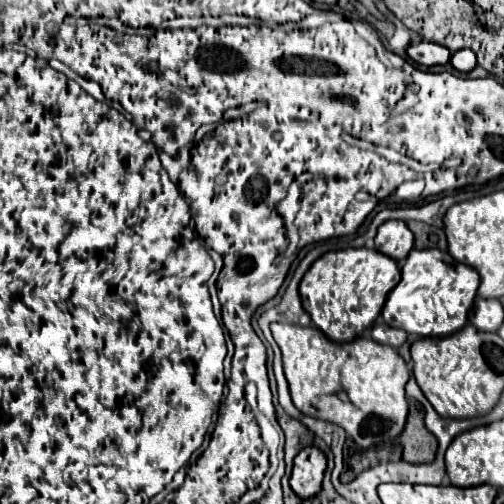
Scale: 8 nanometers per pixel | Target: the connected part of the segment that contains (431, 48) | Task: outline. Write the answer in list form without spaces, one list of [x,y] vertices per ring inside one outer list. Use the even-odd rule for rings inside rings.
[[[418,43],[418,45],[410,45],[408,47],[408,55],[420,63],[420,65],[426,65],[426,67],[432,67],[432,65],[446,65],[450,61],[450,49],[442,47],[442,45],[436,45],[436,43]]]

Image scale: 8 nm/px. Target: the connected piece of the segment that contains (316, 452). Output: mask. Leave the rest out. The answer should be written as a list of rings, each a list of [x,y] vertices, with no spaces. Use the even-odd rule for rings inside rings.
[[[316,447],[302,449],[294,459],[290,487],[302,499],[314,497],[320,491],[324,469],[326,469],[326,457],[320,449]]]

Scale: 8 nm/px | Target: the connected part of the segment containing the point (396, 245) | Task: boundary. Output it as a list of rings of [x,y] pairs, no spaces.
[[[386,221],[378,227],[378,235],[374,241],[376,249],[392,257],[394,261],[406,259],[410,249],[414,247],[414,235],[404,221]]]

